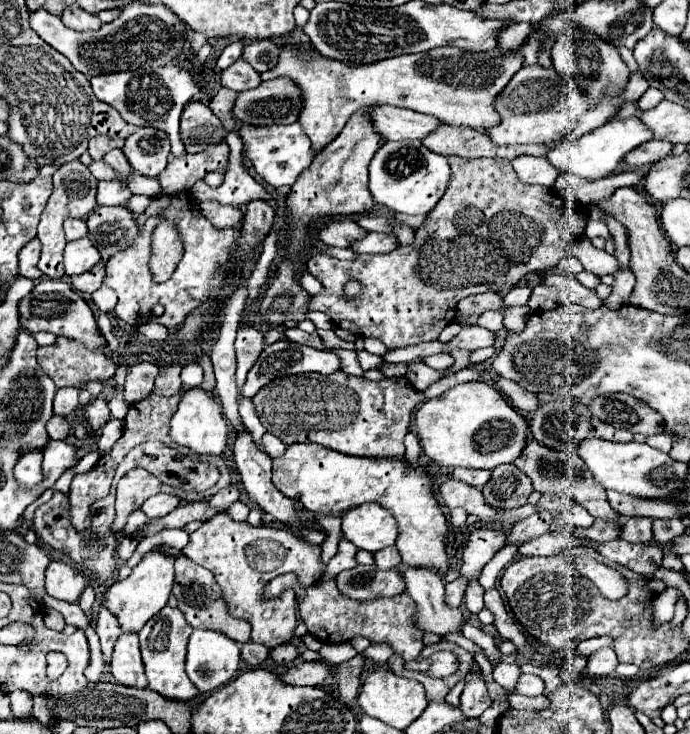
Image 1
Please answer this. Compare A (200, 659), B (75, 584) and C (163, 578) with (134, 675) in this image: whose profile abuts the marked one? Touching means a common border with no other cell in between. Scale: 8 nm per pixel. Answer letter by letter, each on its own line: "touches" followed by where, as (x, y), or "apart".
A: apart
B: apart
C: touches (130, 631)

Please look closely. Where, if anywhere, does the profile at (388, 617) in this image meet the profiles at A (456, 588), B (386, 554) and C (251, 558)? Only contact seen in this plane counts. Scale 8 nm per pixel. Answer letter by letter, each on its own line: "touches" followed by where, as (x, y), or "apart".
A: apart
B: apart
C: touches (288, 588)

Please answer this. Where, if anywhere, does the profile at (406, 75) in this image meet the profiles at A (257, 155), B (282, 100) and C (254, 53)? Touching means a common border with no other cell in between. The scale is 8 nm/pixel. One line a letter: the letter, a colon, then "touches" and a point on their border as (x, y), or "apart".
A: touches (307, 136)
B: touches (295, 84)
C: touches (276, 64)

